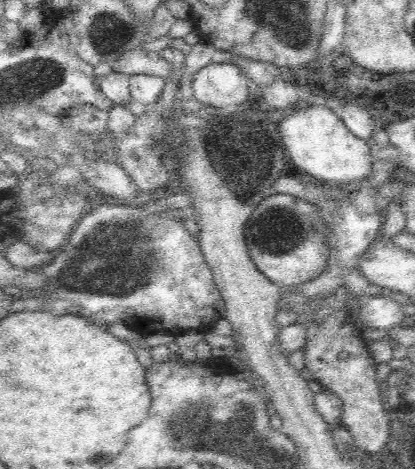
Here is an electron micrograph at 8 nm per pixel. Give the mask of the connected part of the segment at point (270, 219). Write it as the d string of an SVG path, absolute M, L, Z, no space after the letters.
M275 193L259 202L245 228L245 241L259 271L284 288L319 277L330 256L327 222L314 201Z

